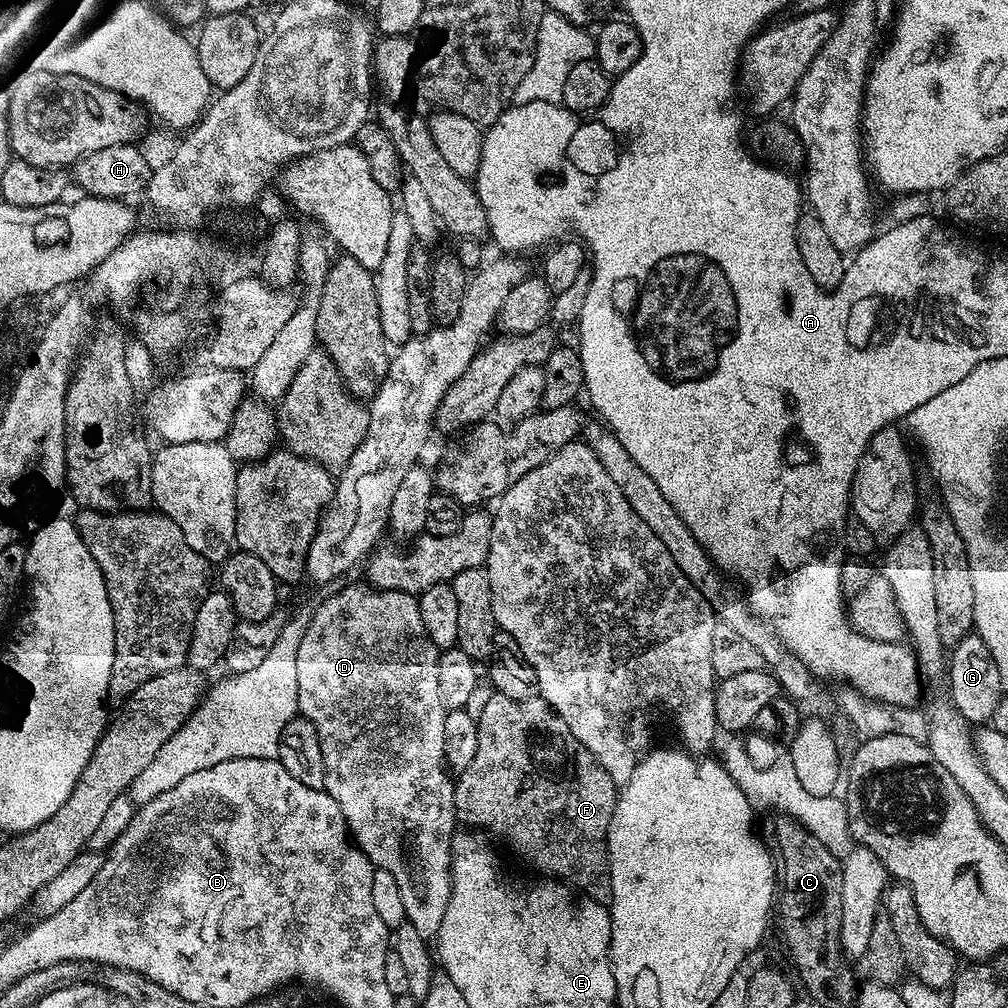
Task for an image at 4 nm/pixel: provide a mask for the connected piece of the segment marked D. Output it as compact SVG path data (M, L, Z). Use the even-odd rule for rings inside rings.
M349 583L341 592L323 597L317 603L316 613L306 634L302 634L302 646L298 646L299 715L314 722L314 730L318 730L318 742L322 746L322 762L326 762L323 789L330 794L330 798L334 798L334 802L338 802L356 847L361 848L367 854L368 859L376 868L394 874L394 879L398 882L398 890L402 894L407 923L412 924L414 930L418 930L418 934L422 934L426 938L435 938L440 933L442 914L446 914L446 902L450 902L452 834L458 828L454 794L452 793L454 784L444 763L444 739L446 738L448 712L442 702L442 690L438 686L438 662L441 649L436 648L434 642L430 642L430 638L426 634L426 626L422 626L420 601L413 593L395 592L361 584Z

